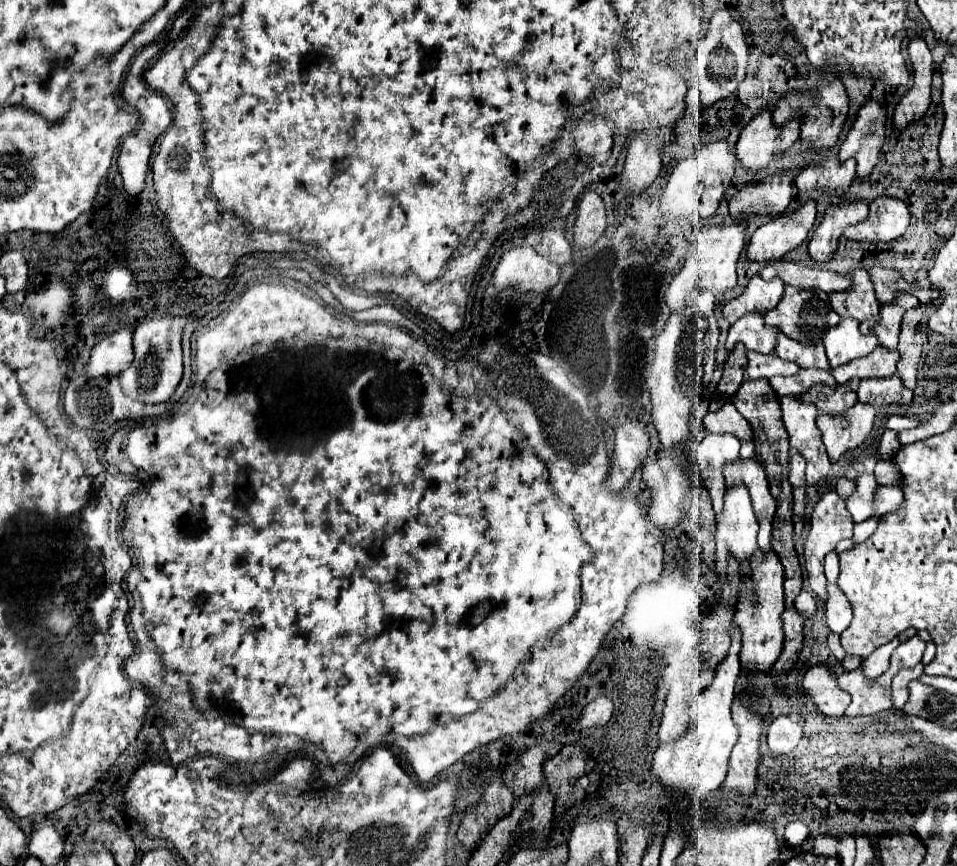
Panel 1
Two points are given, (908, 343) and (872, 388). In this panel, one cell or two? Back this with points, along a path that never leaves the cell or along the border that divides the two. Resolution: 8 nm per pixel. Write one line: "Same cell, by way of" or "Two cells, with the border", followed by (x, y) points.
Two cells, with the border (896, 374), (899, 374), (899, 377), (901, 378), (901, 381), (903, 382), (903, 385), (905, 385), (906, 388), (913, 390)

